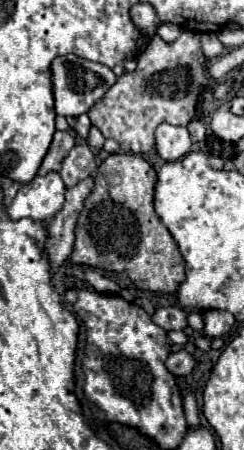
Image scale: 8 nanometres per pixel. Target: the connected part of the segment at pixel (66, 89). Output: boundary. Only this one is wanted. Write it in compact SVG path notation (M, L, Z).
M65 55L57 57L53 61L53 93L55 93L55 111L63 117L79 117L87 113L97 101L103 99L103 95L113 87L117 77L109 67L101 63L93 63L87 59L81 59L77 55Z

